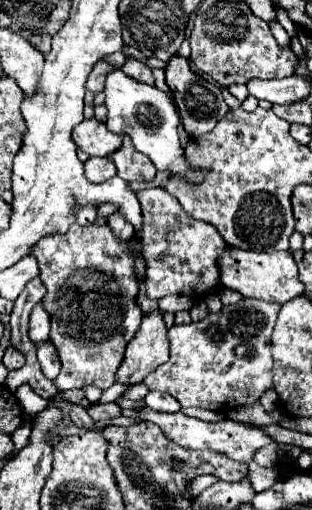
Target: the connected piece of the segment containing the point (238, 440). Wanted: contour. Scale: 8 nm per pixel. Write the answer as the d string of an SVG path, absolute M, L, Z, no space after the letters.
M142 407L142 413L138 417L144 421L156 423L170 441L174 441L186 449L212 449L212 451L218 451L218 453L222 453L234 461L240 461L240 463L250 463L256 449L266 447L270 443L276 443L264 429L254 427L250 423L232 421L232 419L222 419L222 421L210 423L210 421L200 421L194 417L188 417L182 411L170 415L170 413L158 413L158 411L154 413L148 407Z

